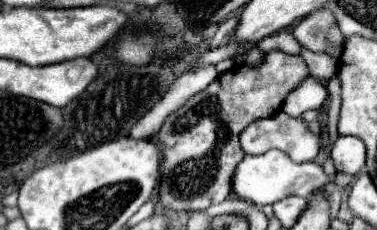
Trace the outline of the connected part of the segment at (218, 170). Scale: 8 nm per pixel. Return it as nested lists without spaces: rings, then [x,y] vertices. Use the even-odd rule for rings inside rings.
[[[270,51],[264,57],[264,63],[256,69],[236,67],[216,77],[212,85],[208,85],[202,93],[194,95],[184,107],[166,117],[162,129],[158,131],[158,143],[164,153],[164,161],[160,165],[160,203],[164,209],[172,211],[202,211],[210,205],[222,203],[230,195],[230,179],[236,169],[236,163],[244,157],[240,147],[240,133],[256,119],[272,117],[280,113],[286,95],[302,83],[308,75],[306,61],[296,55],[288,55],[282,51]]]

